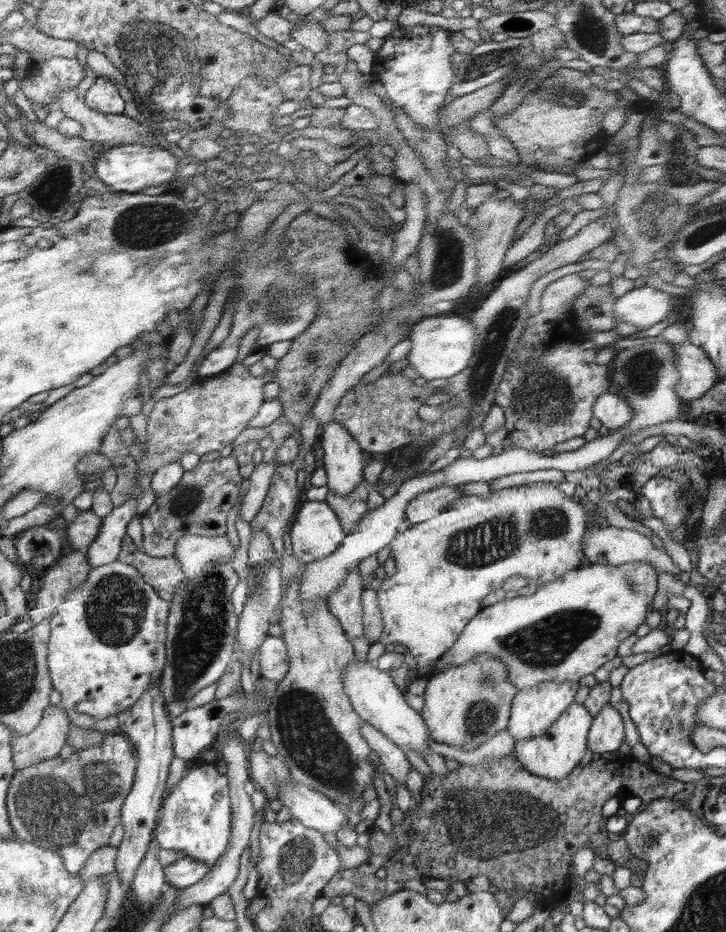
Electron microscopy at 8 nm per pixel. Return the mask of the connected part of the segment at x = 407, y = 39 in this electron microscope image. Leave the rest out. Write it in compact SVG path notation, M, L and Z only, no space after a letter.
M433 25L396 27L384 38L384 43L374 55L373 73L386 90L386 100L400 107L426 130L440 129L436 126L438 108L454 84L454 70L448 68L448 56L456 51L450 43L453 32Z

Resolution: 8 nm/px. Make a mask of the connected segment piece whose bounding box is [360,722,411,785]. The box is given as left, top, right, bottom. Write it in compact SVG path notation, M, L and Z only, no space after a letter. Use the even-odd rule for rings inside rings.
M362 722L360 732L363 733L364 740L368 740L371 749L378 754L378 760L384 772L388 773L396 783L401 782L406 785L406 777L411 765L405 752L368 723Z

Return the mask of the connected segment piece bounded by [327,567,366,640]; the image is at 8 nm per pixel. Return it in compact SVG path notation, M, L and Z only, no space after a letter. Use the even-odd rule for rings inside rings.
M357 567L343 580L343 585L333 590L327 598L327 607L339 621L349 640L365 638L361 603L361 592L365 586L366 582L360 578Z

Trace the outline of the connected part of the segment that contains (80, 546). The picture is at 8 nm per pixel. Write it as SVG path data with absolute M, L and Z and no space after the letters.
M79 511L79 515L67 523L67 537L75 550L86 552L100 532L103 518L94 511Z

